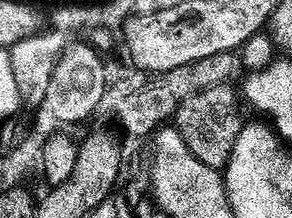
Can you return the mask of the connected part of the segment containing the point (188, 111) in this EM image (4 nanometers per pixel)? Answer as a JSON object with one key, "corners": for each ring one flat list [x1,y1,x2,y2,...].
{"corners":[[230,84,214,85,211,89,201,91,189,99,179,108,179,114,173,118,179,134,185,139,189,151,205,163,205,167,223,171,231,163,231,156,235,154,235,148,239,146,239,137,243,134,245,118,239,110,241,97,229,87]]}

